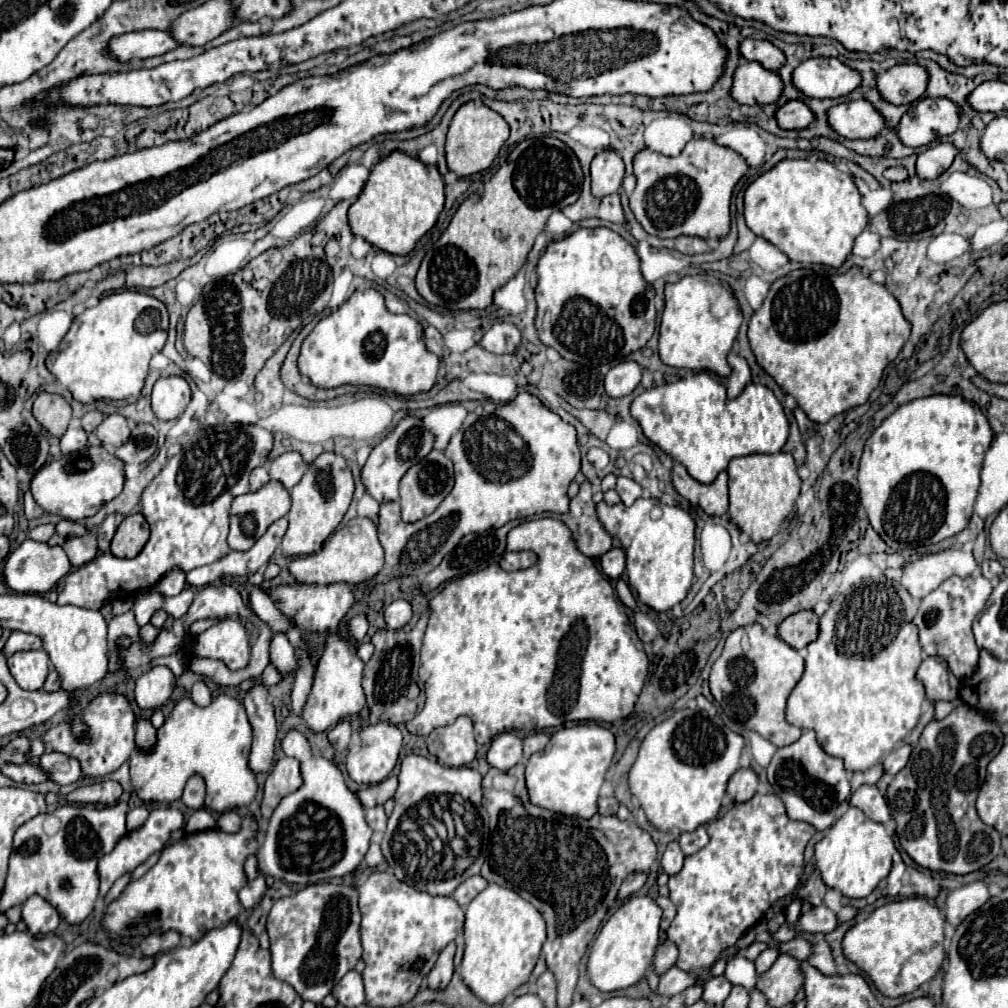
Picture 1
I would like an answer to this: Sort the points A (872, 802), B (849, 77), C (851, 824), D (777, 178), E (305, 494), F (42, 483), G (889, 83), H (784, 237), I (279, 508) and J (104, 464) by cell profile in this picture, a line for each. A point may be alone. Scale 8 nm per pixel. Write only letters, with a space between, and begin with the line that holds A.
A
B
C
D H
E
F J
G
I

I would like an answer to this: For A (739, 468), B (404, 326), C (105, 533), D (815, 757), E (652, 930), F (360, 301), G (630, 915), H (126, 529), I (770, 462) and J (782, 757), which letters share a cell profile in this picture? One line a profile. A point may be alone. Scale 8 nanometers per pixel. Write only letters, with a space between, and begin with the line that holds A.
A I
B F
C
D J
E G
H

